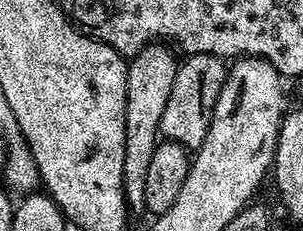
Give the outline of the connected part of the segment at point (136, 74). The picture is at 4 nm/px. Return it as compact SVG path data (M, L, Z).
M151 43L142 48L136 56L129 58L126 66L126 106L124 107L124 175L122 190L126 196L129 212L142 213L144 203L144 187L148 176L148 166L152 160L152 151L156 151L160 140L160 119L164 119L164 106L168 103L168 95L172 95L172 83L176 83L176 71L179 58L174 58L175 50L166 43Z

